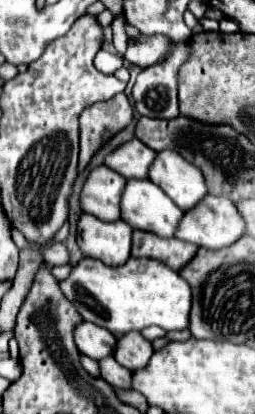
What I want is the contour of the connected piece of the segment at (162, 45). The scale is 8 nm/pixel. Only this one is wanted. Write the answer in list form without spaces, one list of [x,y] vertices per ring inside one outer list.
[[[131,25],[127,27],[127,35],[129,37],[135,37],[137,43],[135,45],[129,45],[123,57],[129,63],[139,65],[139,67],[155,65],[169,51],[169,47],[173,45],[167,37],[145,37],[145,35],[137,33],[137,29],[133,29]]]

